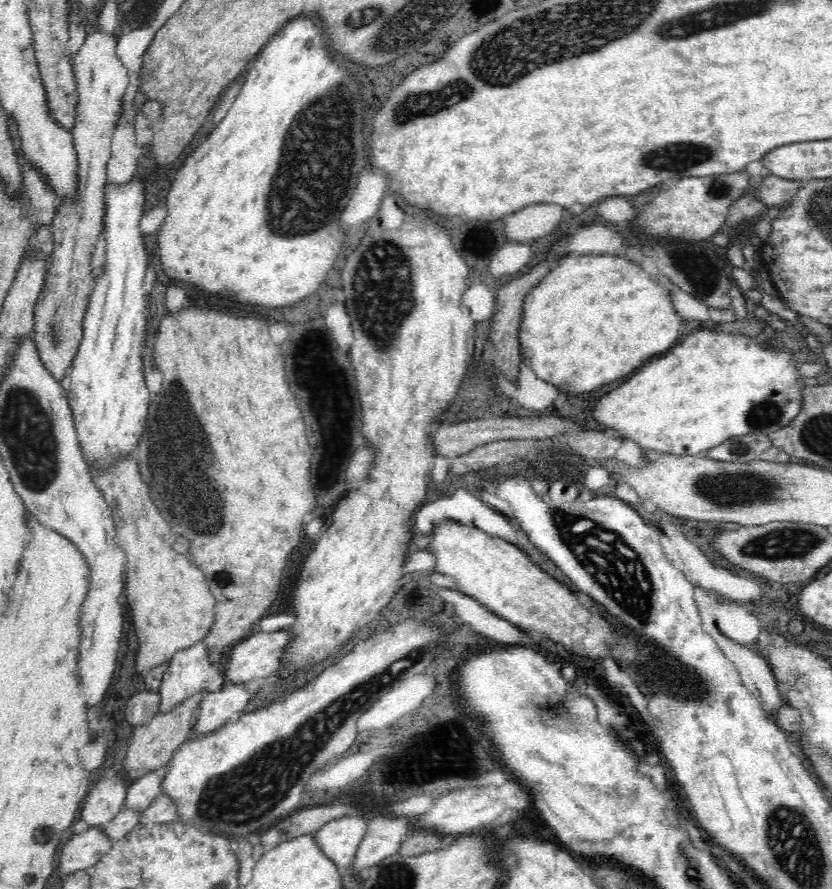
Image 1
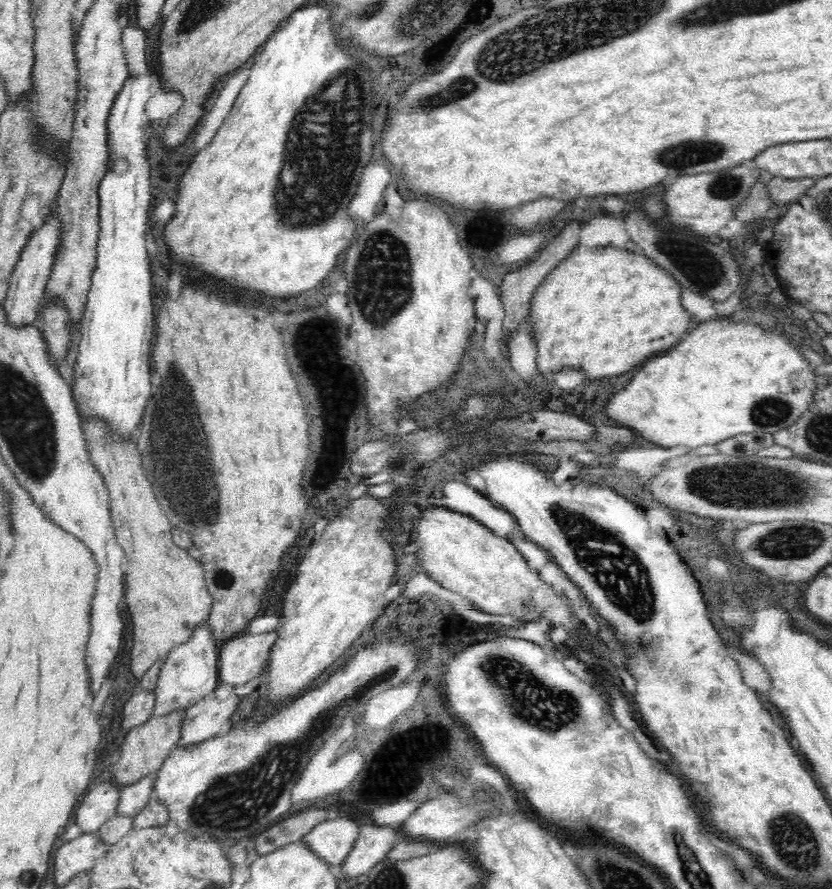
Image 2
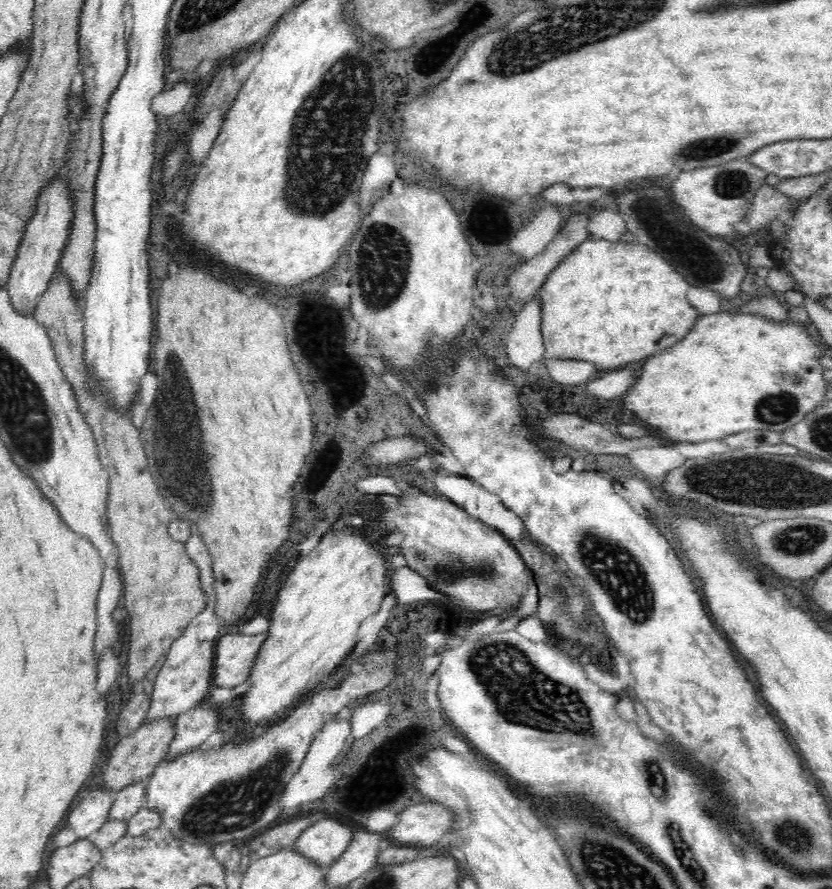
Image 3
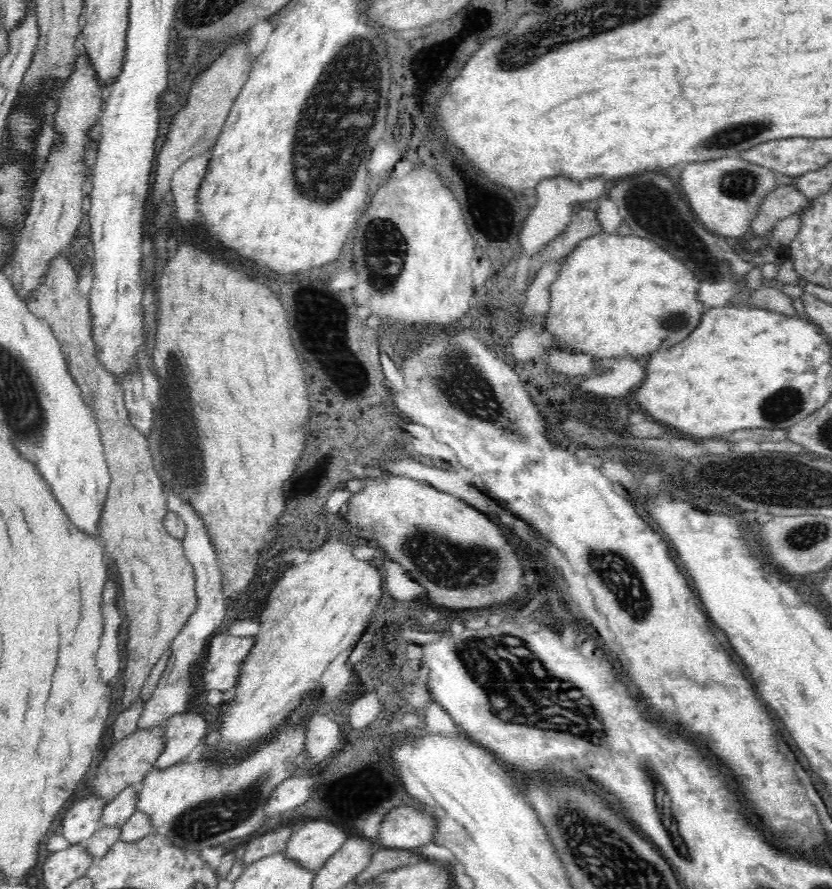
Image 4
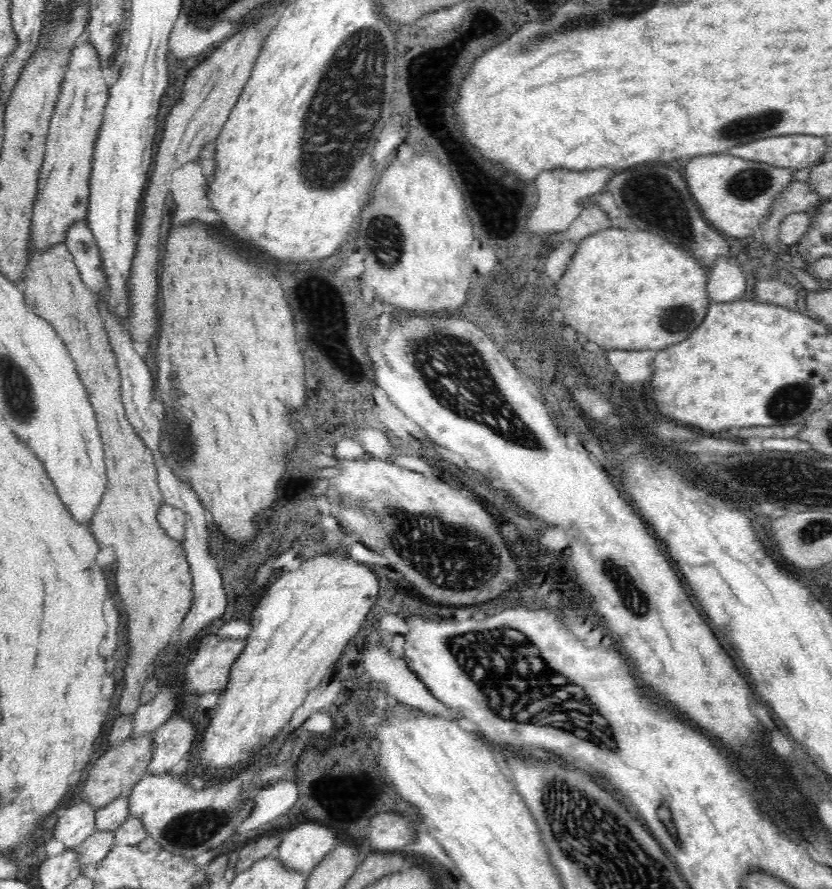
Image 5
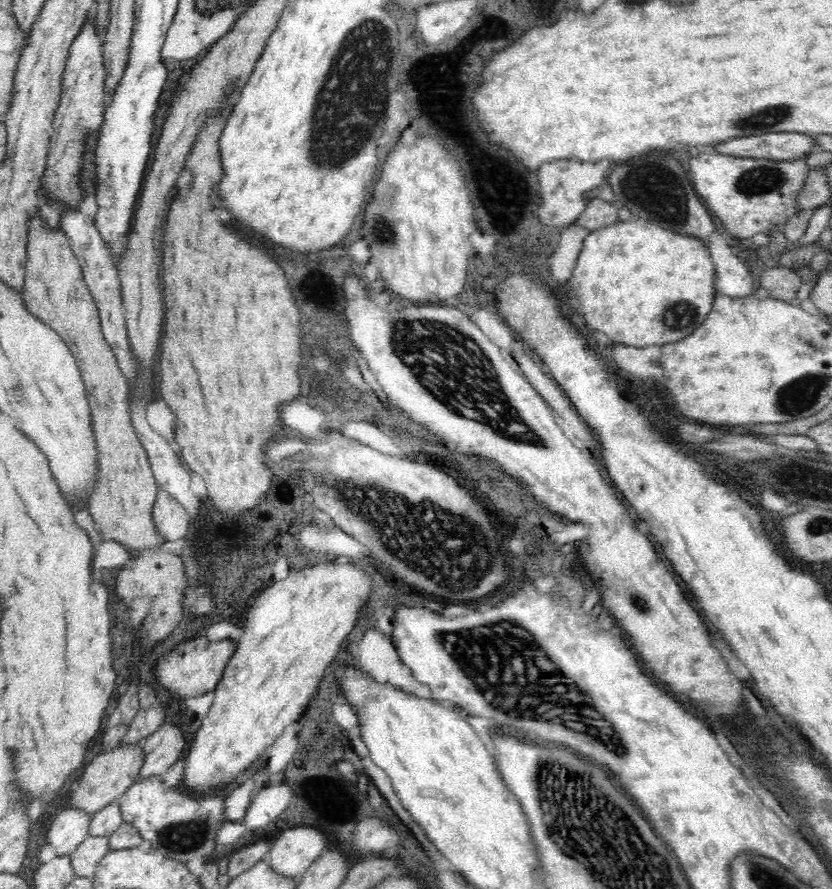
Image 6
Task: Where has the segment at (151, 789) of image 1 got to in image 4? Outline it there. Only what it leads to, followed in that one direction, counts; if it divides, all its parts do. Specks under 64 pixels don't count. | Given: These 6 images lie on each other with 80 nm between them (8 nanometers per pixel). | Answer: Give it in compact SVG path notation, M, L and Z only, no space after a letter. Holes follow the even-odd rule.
M137 786L127 787L120 792L110 803L106 803L102 812L101 826L122 826L132 814L135 814L138 804L139 788Z

